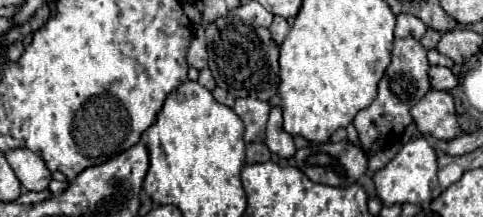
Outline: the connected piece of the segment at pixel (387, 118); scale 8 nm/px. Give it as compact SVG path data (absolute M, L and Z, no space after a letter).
M415 38L395 40L393 52L391 52L391 64L387 66L387 70L379 82L379 92L377 92L375 102L369 108L361 110L353 120L353 126L359 132L359 138L361 138L361 144L363 144L363 150L367 152L367 156L375 154L379 148L383 148L391 140L399 138L403 134L405 126L411 124L409 108L413 104L417 104L431 90L427 72L429 72L427 50L421 46L421 42Z

